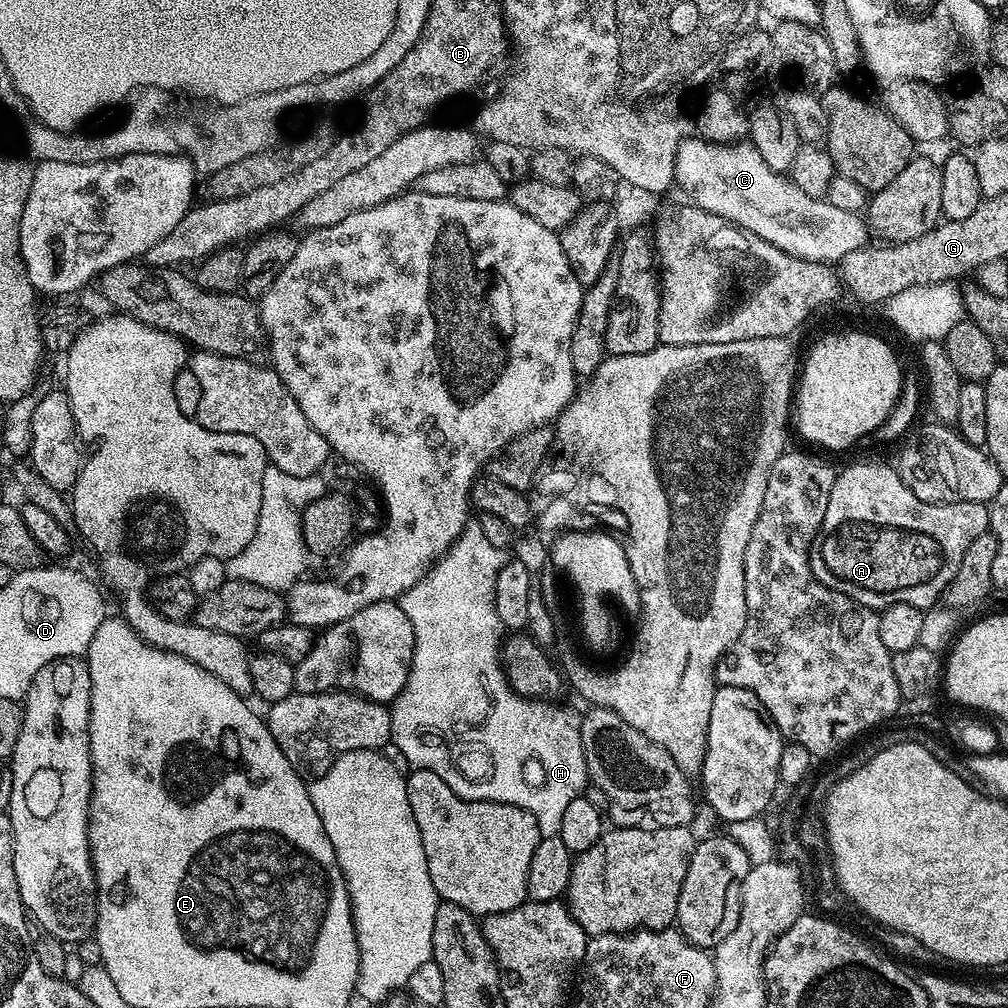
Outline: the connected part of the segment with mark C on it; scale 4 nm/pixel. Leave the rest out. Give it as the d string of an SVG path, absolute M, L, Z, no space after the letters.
M689 138L680 144L676 155L675 183L686 195L692 196L691 203L712 216L721 216L737 228L758 234L766 238L778 250L809 264L838 262L846 254L865 247L869 243L868 228L865 217L859 212L838 210L838 206L829 204L827 199L815 200L810 194L802 194L798 186L783 172L770 170L762 160L762 154L750 142L733 142L731 144L713 144L703 138Z

